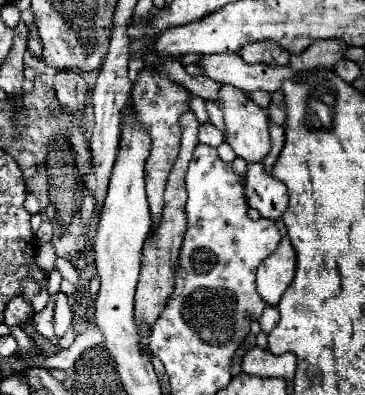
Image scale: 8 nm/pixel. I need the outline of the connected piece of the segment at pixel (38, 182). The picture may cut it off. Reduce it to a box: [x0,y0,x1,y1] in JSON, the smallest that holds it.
[24,165,50,213]

